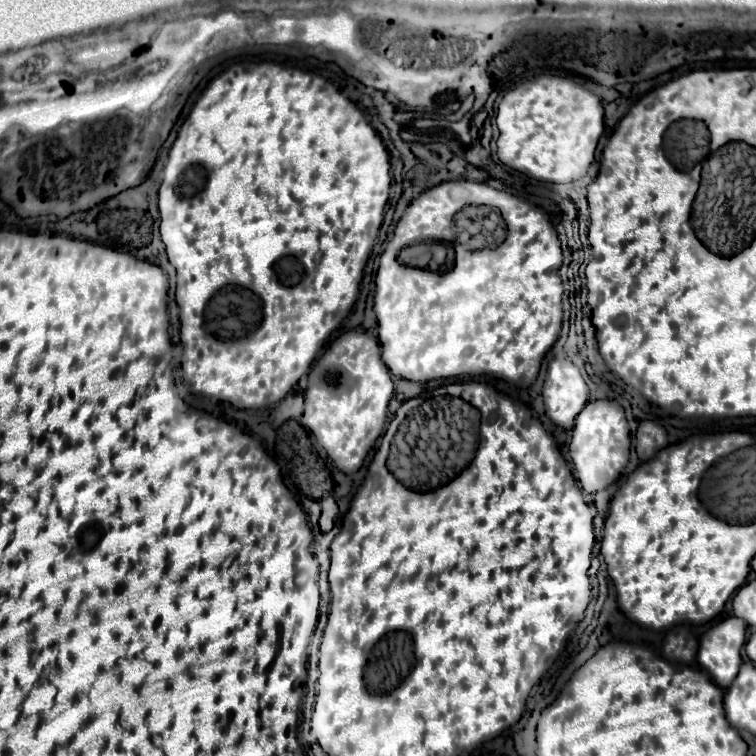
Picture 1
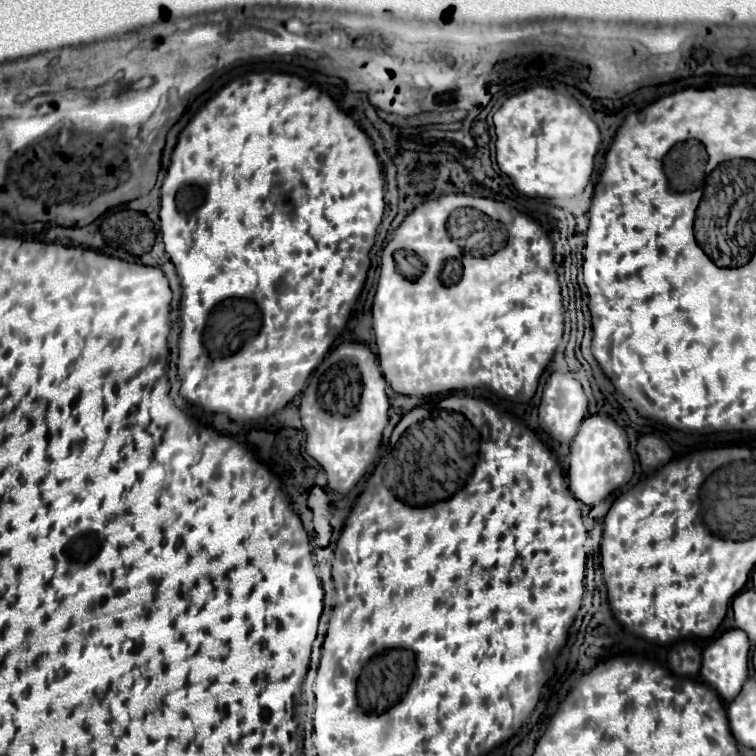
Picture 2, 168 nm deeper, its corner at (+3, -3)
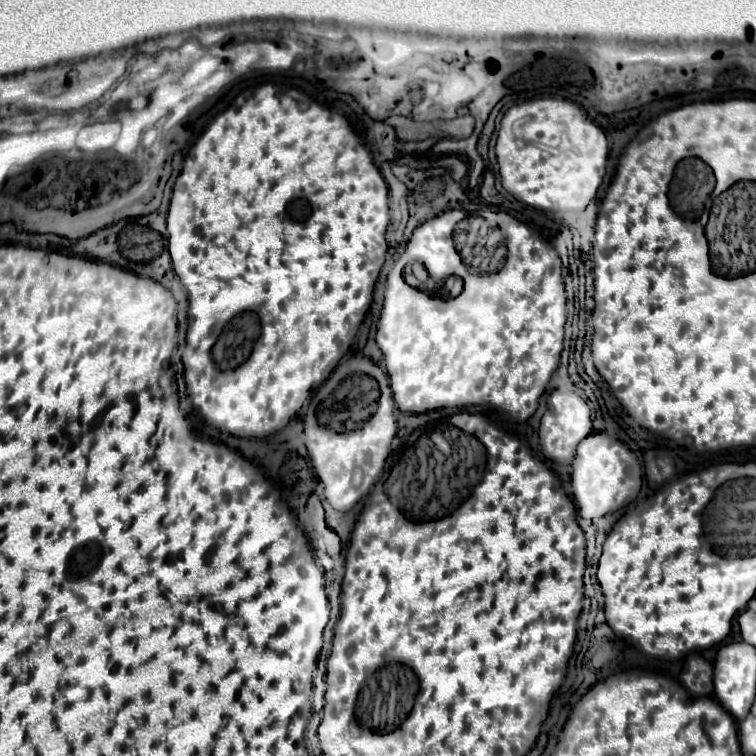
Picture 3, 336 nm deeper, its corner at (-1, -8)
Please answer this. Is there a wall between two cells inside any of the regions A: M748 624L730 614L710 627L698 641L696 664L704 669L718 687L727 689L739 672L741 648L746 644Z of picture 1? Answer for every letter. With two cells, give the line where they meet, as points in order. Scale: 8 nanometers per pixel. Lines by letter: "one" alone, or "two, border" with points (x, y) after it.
A: one

